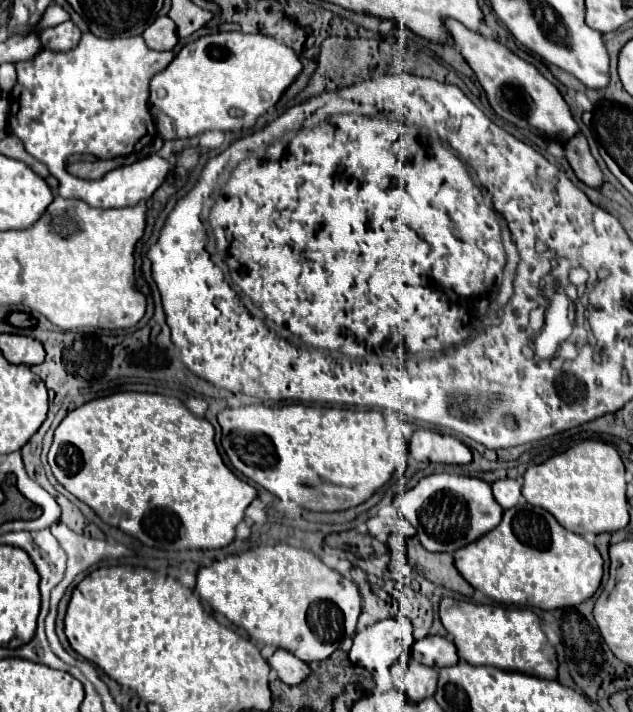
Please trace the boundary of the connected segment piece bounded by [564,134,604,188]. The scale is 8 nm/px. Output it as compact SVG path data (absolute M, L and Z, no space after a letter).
M578 134L570 142L566 142L564 152L566 152L566 160L570 162L578 180L582 180L590 188L600 188L604 184L604 176L588 150L588 142L586 142L584 134Z

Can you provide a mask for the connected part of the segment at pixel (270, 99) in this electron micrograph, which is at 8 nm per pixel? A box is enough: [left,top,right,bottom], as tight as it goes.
[150,32,302,140]

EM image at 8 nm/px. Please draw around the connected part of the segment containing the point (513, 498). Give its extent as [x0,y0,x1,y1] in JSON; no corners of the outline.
[492,478,520,510]

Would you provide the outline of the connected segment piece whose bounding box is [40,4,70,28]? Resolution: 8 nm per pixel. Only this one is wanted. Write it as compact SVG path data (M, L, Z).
M52 4L52 6L46 10L46 14L44 14L44 18L40 20L40 24L46 28L46 26L56 26L56 24L60 24L62 20L70 20L70 14L68 14L62 6Z

